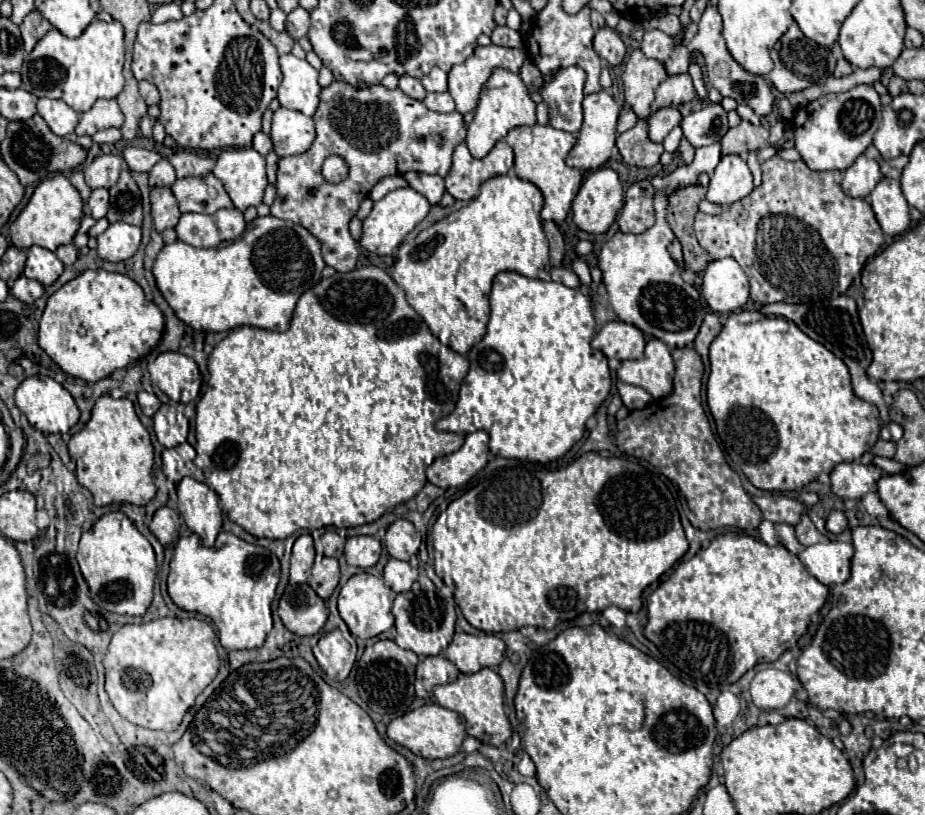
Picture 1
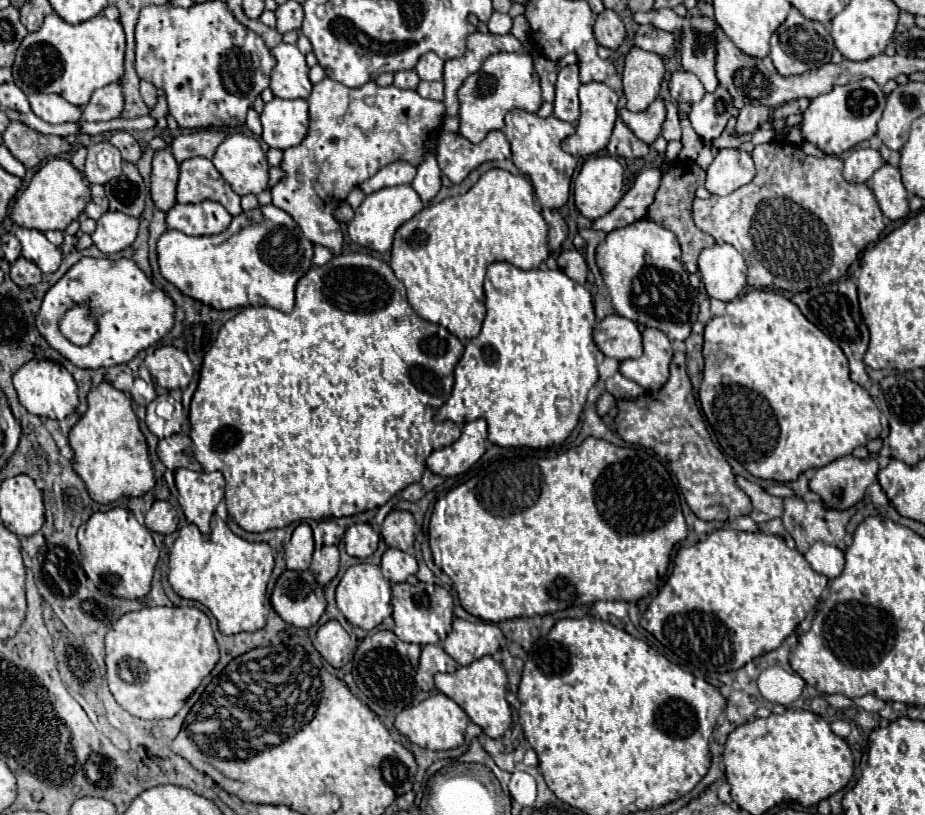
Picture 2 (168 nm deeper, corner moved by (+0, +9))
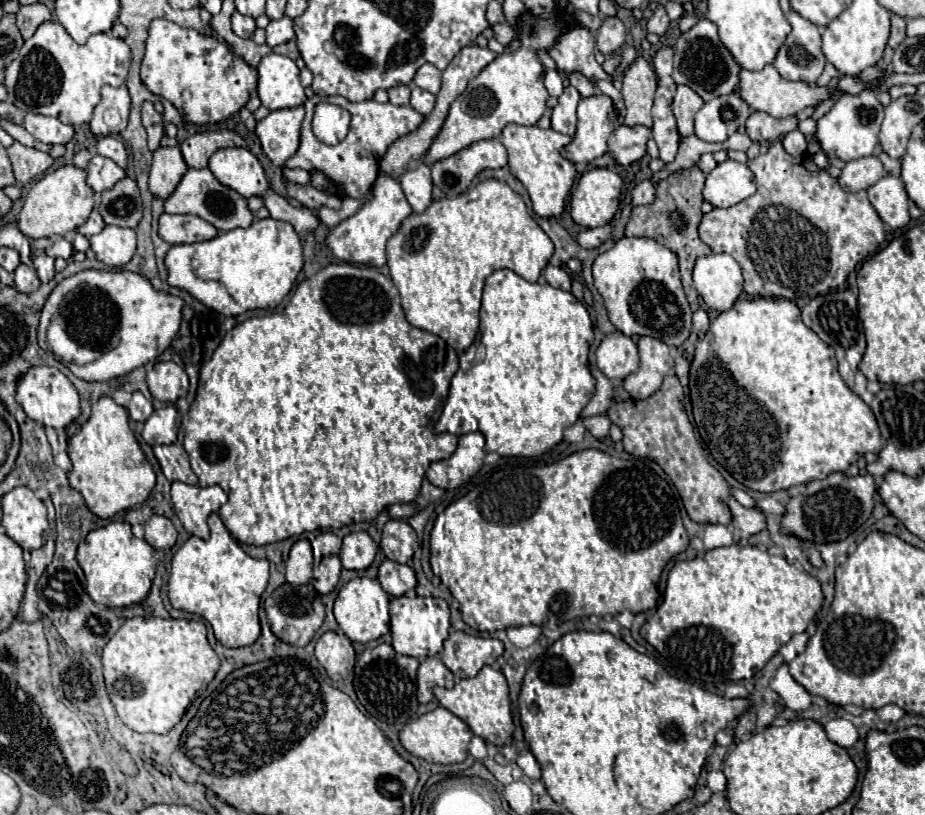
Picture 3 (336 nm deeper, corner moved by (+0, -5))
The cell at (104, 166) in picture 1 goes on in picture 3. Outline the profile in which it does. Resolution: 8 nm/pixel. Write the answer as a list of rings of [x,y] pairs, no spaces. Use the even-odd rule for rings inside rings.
[[[94,155],[90,159],[90,165],[86,167],[86,173],[88,173],[88,185],[96,193],[112,189],[126,175],[122,173],[122,167],[118,167],[112,159],[104,155]]]

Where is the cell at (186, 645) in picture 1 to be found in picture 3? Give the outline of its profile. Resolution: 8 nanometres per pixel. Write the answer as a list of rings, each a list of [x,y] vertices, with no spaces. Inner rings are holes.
[[[132,617],[102,651],[104,681],[122,723],[136,733],[168,733],[186,707],[214,679],[220,661],[206,639],[206,625],[188,619]]]

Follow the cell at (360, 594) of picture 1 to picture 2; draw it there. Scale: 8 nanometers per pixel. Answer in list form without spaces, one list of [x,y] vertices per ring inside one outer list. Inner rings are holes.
[[[370,563],[352,565],[344,573],[344,577],[340,579],[340,583],[336,587],[336,603],[338,603],[338,609],[342,611],[342,615],[348,619],[348,623],[352,623],[356,627],[362,627],[366,631],[380,625],[392,613],[390,595],[392,595],[390,581],[384,579],[380,569],[370,565]]]

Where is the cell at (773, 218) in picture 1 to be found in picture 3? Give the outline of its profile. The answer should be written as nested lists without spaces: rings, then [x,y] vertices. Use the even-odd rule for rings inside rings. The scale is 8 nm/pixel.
[[[774,141],[770,143],[766,153],[748,161],[748,167],[756,175],[758,191],[728,209],[714,207],[710,213],[704,215],[698,229],[700,239],[714,253],[724,251],[738,261],[744,275],[744,291],[748,295],[782,297],[790,301],[816,297],[818,293],[840,287],[846,281],[848,273],[854,271],[856,265],[868,255],[876,253],[878,247],[884,243],[884,223],[878,217],[876,209],[870,205],[868,193],[844,191],[838,181],[828,175],[828,171],[812,163],[810,153],[790,155],[784,151],[780,141]]]

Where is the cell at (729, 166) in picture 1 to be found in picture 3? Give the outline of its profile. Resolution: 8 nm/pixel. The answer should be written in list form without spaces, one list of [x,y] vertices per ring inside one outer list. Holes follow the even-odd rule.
[[[726,159],[718,163],[708,175],[704,185],[704,199],[714,207],[732,207],[742,199],[756,193],[754,173],[738,161]]]

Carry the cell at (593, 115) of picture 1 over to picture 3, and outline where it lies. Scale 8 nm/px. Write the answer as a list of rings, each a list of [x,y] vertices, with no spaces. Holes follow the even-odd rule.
[[[592,95],[578,103],[578,129],[564,147],[564,157],[572,163],[590,163],[606,153],[606,141],[616,125],[616,113],[608,95]]]

